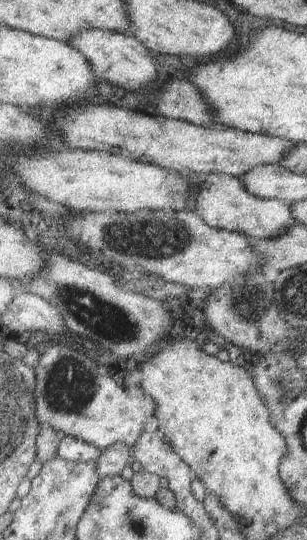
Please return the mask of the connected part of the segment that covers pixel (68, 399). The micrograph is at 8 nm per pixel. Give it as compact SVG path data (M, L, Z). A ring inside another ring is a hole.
M56 344L47 348L39 358L34 368L37 374L36 398L37 419L47 425L52 425L55 431L64 433L66 437L74 437L99 449L105 449L119 442L126 443L130 448L140 440L144 432L142 426L146 418L155 416L157 402L150 395L144 397L130 397L126 387L118 386L108 375L98 375L96 361L88 358L88 352L78 352L66 344Z

